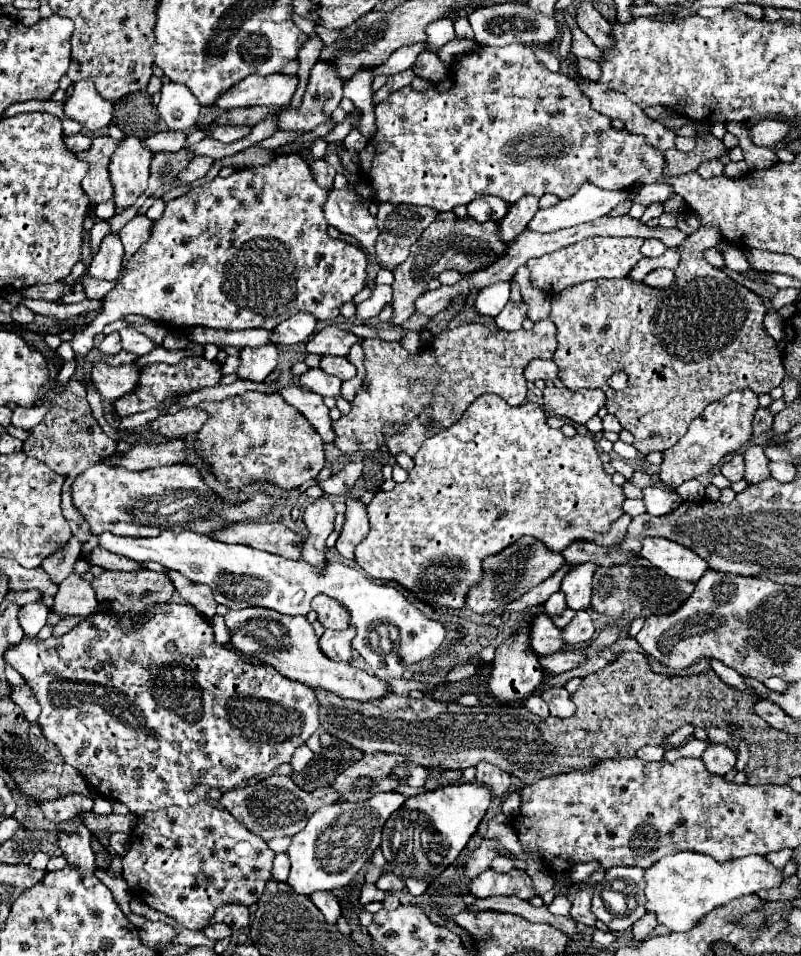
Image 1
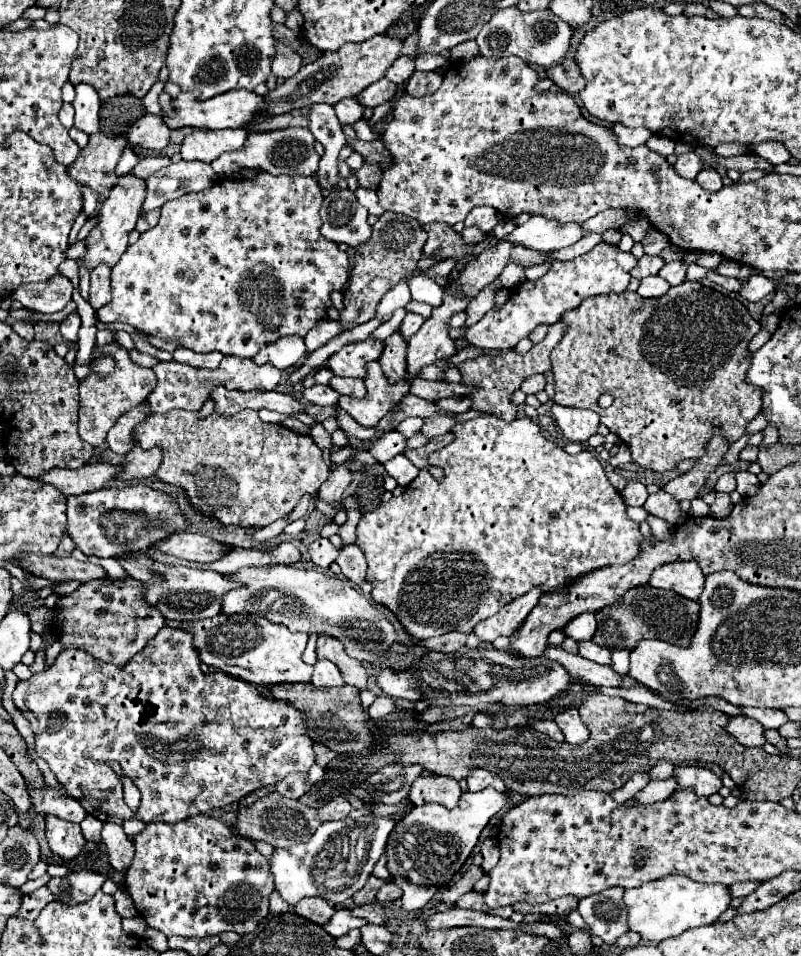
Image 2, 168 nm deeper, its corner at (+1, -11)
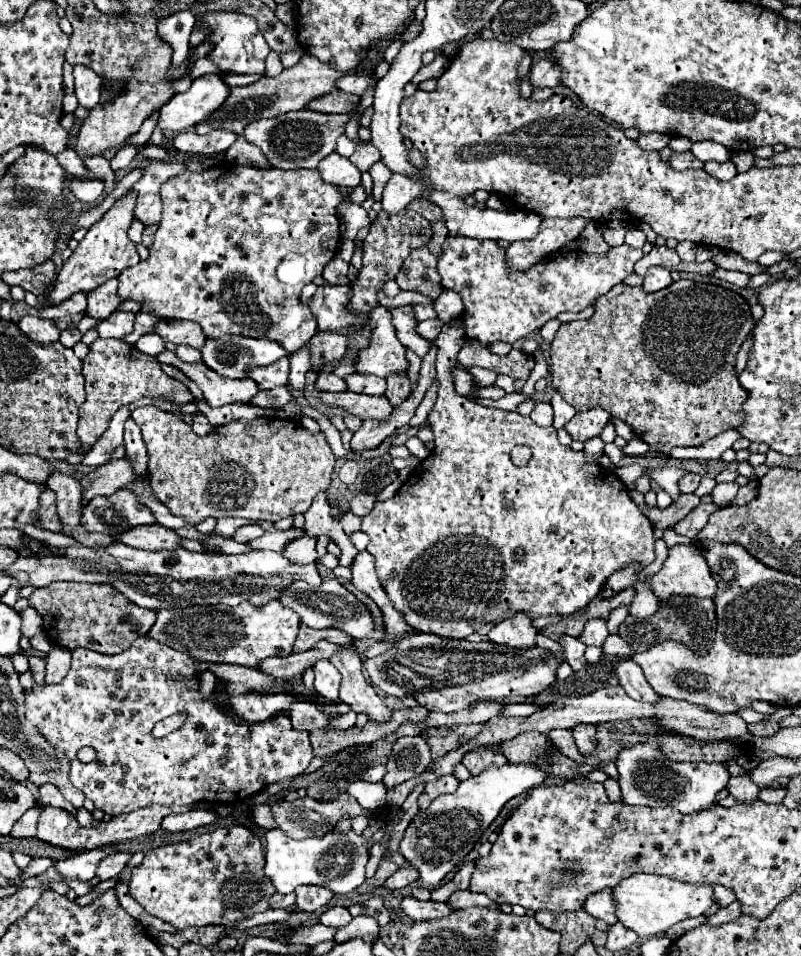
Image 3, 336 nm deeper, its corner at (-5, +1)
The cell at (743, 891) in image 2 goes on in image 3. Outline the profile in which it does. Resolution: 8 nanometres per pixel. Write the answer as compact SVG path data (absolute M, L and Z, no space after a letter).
M716 885L716 887L714 887L714 901L716 901L718 907L728 907L734 899L736 899L736 897L732 895L730 889L724 889L722 885Z

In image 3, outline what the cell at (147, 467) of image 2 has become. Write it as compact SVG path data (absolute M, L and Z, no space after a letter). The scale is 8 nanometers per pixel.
M126 457L112 461L108 465L96 467L84 479L80 479L82 505L86 507L96 495L108 497L132 481L136 481L136 475L132 471L132 465L126 461Z

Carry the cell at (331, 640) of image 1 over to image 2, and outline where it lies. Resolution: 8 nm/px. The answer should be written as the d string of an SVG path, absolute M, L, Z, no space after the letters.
M318 659L314 665L314 675L312 675L314 687L342 687L342 675L330 659Z

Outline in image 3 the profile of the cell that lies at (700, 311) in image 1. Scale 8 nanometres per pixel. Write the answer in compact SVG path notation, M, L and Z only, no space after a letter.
M678 281L670 287L658 291L658 293L646 293L642 287L628 287L624 283L612 287L606 295L598 297L596 313L588 321L572 321L568 325L560 325L552 347L550 347L550 371L552 371L552 385L560 391L564 401L568 401L576 411L586 411L592 407L600 407L620 419L624 419L632 431L650 445L650 449L672 449L672 447L698 447L706 443L708 439L720 435L722 431L734 429L742 423L742 403L746 401L746 391L740 387L738 377L734 373L734 357L740 349L740 345L746 341L748 333L754 327L750 305L734 291L728 291L720 285L708 285L708 283L694 283L694 281Z

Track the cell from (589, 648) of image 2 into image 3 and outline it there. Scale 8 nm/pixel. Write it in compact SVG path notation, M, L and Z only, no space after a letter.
M610 635L606 641L604 641L604 653L606 655L618 655L622 659L630 659L634 655L632 647L620 637L620 635Z

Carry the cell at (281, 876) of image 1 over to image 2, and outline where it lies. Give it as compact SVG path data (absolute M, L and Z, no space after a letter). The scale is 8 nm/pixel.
M274 889L274 893L270 895L270 911L272 911L272 913L286 913L286 911L290 911L290 905L278 895L276 889Z

